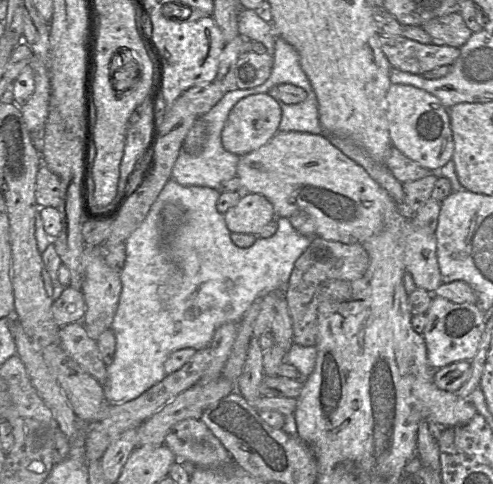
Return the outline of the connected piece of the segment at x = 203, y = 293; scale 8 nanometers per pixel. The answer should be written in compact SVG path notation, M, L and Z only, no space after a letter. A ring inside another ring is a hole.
M171 178L152 204L144 221L125 241L126 257L124 266L120 271L122 288L117 309L110 327L115 336L116 348L112 363L106 366L107 378L103 385L103 392L108 403L126 403L137 398L166 377L164 363L173 352L184 348L193 348L196 351L209 348L215 331L221 325L231 322L239 323L250 306L255 301L261 300L270 292L286 292L295 262L308 248L314 237L299 233L288 218L277 216L275 220L278 224L278 229L273 236L269 238L258 237L251 247L240 248L232 242L230 237L231 231L225 223L224 215L217 210L217 200L220 194L221 192L215 188L185 186Z

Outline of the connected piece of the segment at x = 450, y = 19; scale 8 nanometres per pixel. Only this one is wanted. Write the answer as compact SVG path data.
M460 12L435 17L425 22L422 29L431 37L431 43L438 46L460 48L472 35Z

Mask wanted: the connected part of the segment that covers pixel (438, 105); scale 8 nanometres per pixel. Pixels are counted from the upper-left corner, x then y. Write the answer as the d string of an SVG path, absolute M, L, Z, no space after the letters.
M391 84L386 94L386 119L391 147L419 166L439 171L451 159L454 142L448 109L434 95L411 85Z

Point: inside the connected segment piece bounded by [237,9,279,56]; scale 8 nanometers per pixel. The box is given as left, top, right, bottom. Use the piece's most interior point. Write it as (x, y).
(250, 25)

